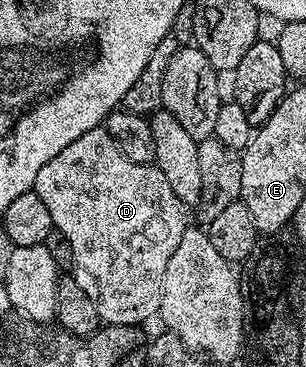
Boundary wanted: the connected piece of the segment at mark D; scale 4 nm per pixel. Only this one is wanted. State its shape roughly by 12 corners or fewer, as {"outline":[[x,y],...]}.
{"outline":[[105,129],[39,168],[102,323],[160,311],[187,207]]}

